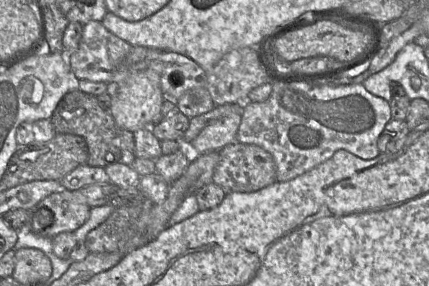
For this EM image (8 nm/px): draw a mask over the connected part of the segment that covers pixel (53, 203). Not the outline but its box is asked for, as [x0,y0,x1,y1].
[29,189,91,239]

